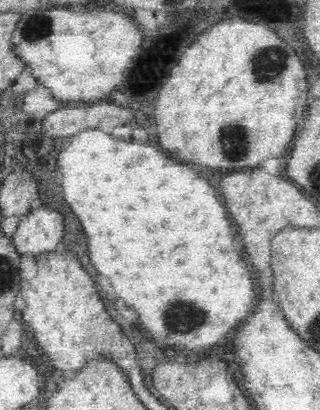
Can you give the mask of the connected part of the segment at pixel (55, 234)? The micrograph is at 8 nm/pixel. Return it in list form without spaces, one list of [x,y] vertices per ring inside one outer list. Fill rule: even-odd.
[[[35,203],[34,207],[19,218],[20,225],[14,234],[14,247],[24,254],[50,252],[60,248],[64,236],[64,216],[60,212]]]

